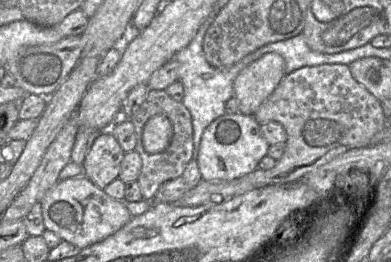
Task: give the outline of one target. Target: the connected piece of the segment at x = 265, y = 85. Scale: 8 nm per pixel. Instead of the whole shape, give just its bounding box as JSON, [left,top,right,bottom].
[233,53,285,115]

